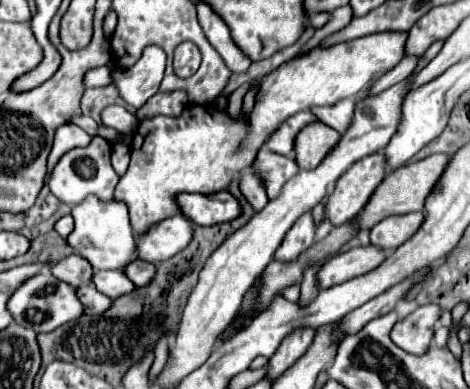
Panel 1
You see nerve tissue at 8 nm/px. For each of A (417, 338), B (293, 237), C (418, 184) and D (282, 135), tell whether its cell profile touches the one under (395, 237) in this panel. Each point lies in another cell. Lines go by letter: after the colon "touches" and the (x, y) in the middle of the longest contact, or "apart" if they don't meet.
A: apart
B: apart
C: touches (396, 214)
D: apart

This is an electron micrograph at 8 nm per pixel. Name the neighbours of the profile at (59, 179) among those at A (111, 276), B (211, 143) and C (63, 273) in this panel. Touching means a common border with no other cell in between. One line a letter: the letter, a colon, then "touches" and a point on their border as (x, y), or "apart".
A: apart
B: touches (115, 186)
C: apart

